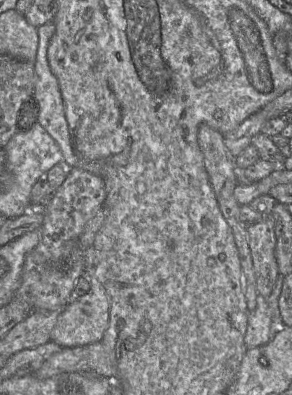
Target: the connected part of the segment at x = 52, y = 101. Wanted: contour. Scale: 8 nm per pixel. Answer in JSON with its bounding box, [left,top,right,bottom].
[33,21,78,169]

